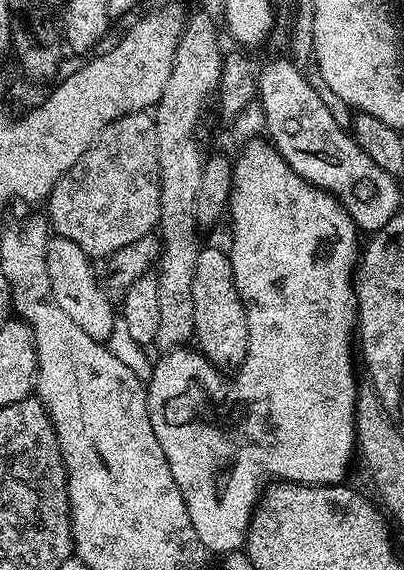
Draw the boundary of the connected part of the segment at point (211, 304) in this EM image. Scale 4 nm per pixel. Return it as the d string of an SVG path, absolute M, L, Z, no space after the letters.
M203 247L197 253L191 295L195 322L193 339L197 341L198 352L222 372L239 369L249 342L246 309L235 287L229 256L222 248Z

